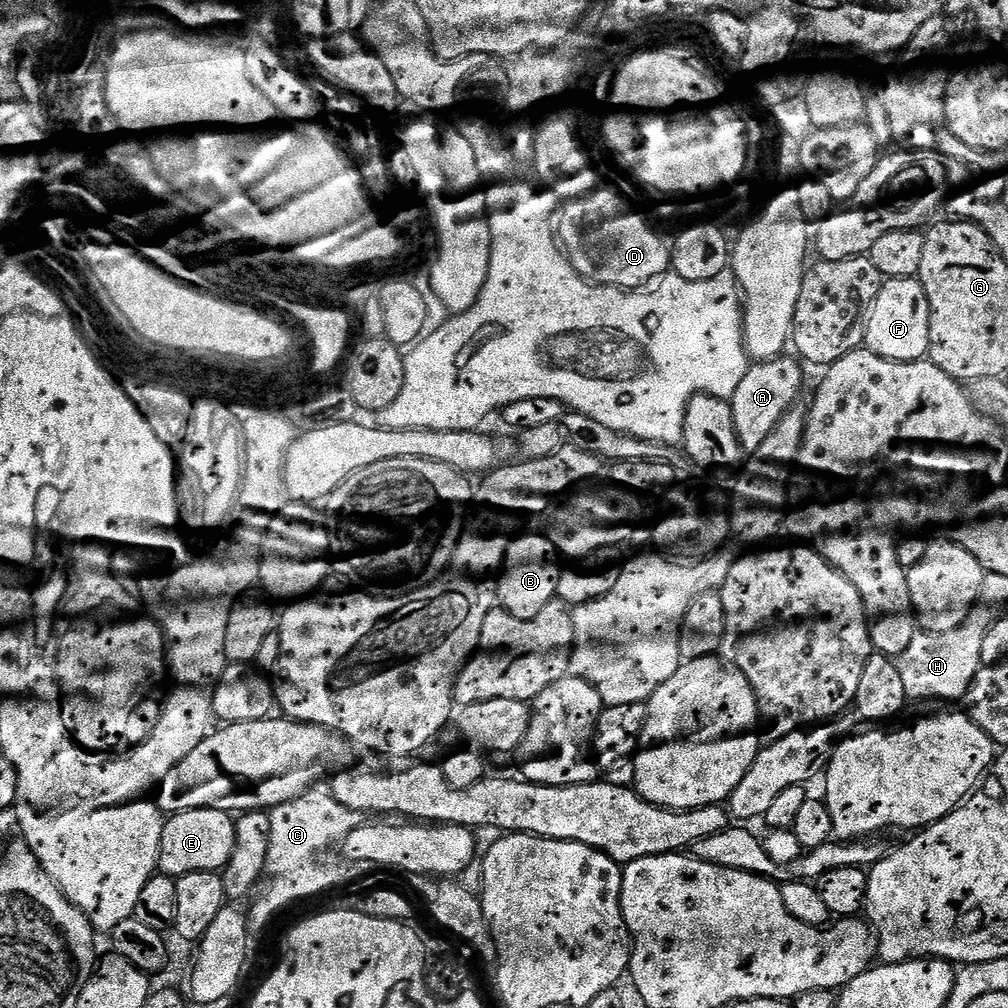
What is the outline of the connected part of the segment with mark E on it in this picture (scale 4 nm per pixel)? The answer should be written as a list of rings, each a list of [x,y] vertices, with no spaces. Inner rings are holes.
[[[199,808],[169,815],[160,839],[159,871],[179,878],[195,872],[220,872],[230,862],[235,848],[236,820],[222,810]]]

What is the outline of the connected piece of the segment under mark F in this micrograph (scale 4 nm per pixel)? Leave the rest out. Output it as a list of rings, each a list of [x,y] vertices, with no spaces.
[[[919,279],[885,282],[874,306],[868,311],[868,325],[864,335],[867,351],[887,360],[908,364],[911,360],[923,360],[927,357],[929,338],[930,306]]]

